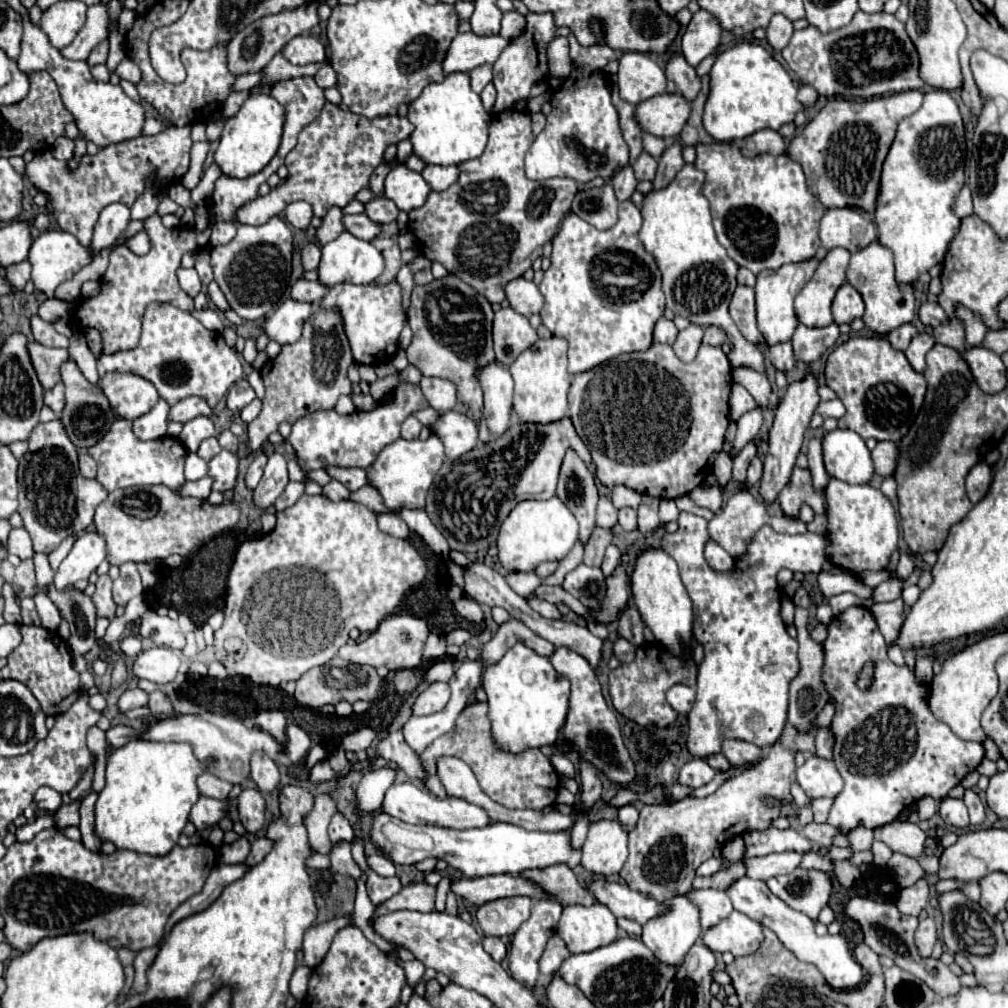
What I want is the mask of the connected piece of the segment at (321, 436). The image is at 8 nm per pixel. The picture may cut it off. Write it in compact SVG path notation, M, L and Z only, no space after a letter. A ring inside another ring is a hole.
M402 381L390 395L390 401L380 401L372 411L354 411L350 415L340 415L336 411L314 411L300 417L292 425L290 445L296 453L298 465L304 473L324 467L362 467L368 469L378 453L400 437L400 425L404 419L420 409L426 409L428 401L420 385Z

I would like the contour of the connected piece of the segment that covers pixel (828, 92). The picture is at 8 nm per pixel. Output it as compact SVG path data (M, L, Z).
M858 11L848 25L830 33L822 33L812 25L794 31L790 43L782 49L782 57L802 83L808 83L824 97L870 99L926 87L920 77L920 57L906 33L906 25L884 11Z

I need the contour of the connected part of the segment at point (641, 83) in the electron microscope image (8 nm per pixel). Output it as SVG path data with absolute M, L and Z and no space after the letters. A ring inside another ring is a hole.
M624 53L616 73L620 99L638 105L666 91L666 75L646 53Z

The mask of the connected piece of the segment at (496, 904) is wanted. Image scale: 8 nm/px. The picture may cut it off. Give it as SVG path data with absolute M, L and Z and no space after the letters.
M506 897L488 901L478 907L476 921L484 937L514 935L518 927L530 917L532 899L528 897Z

